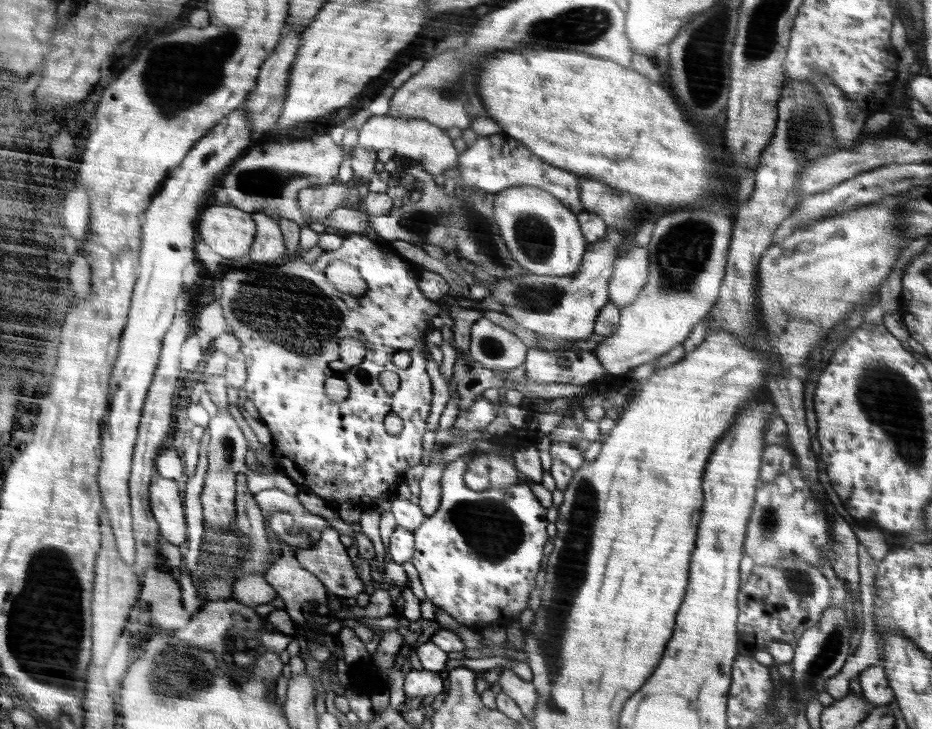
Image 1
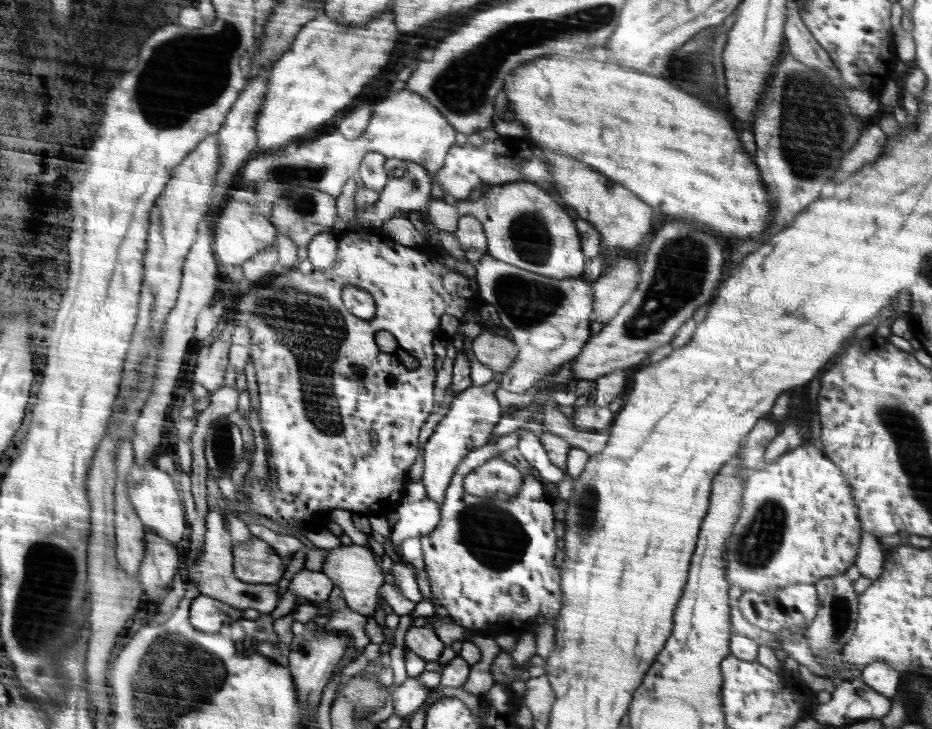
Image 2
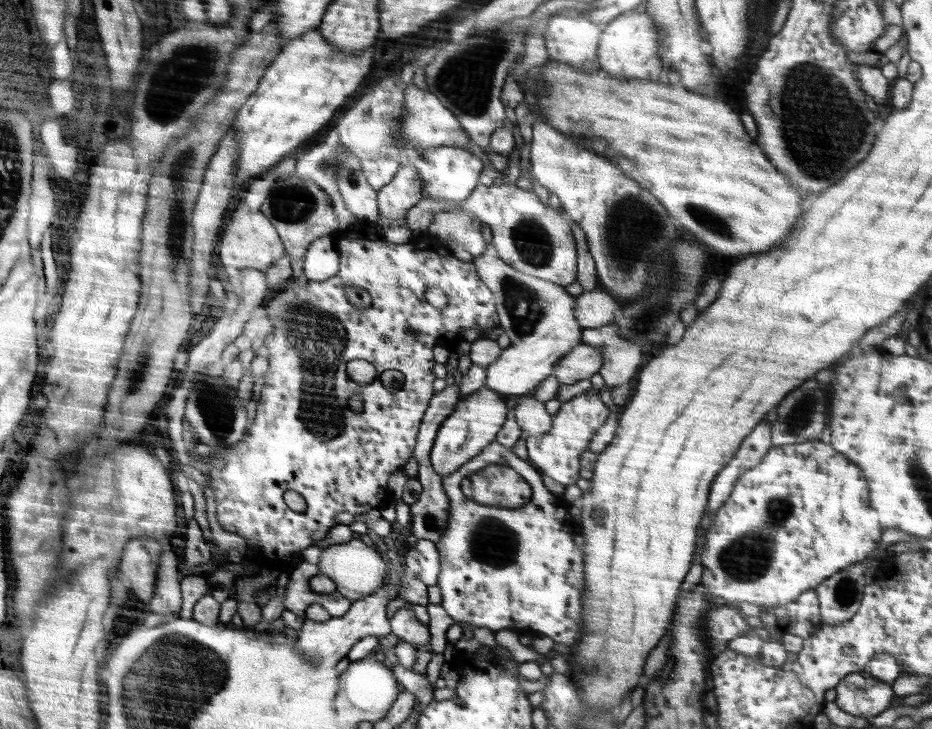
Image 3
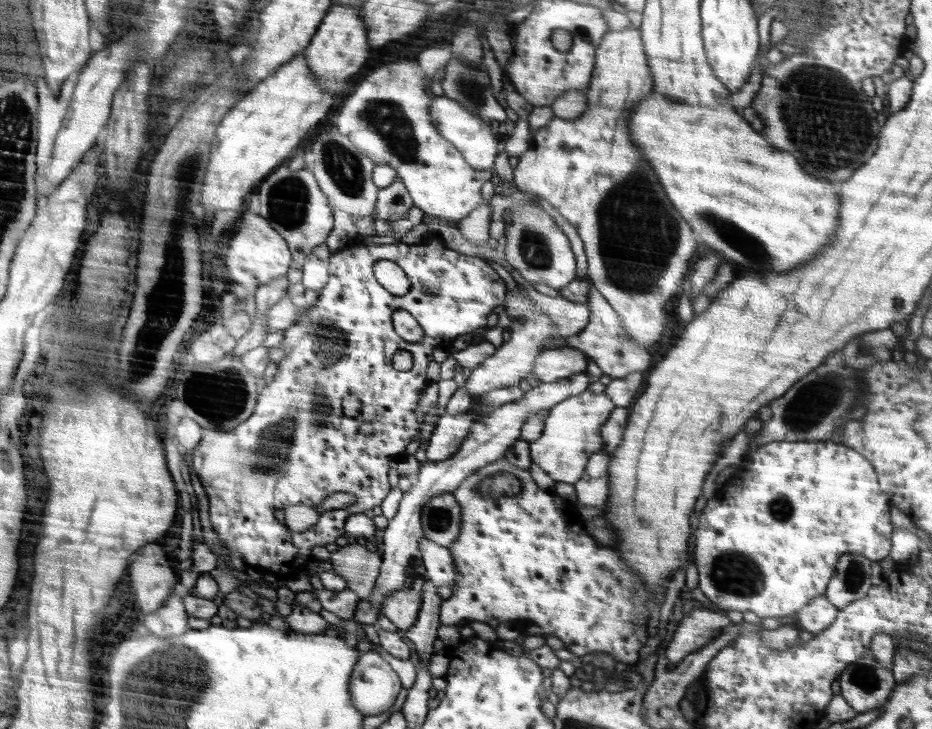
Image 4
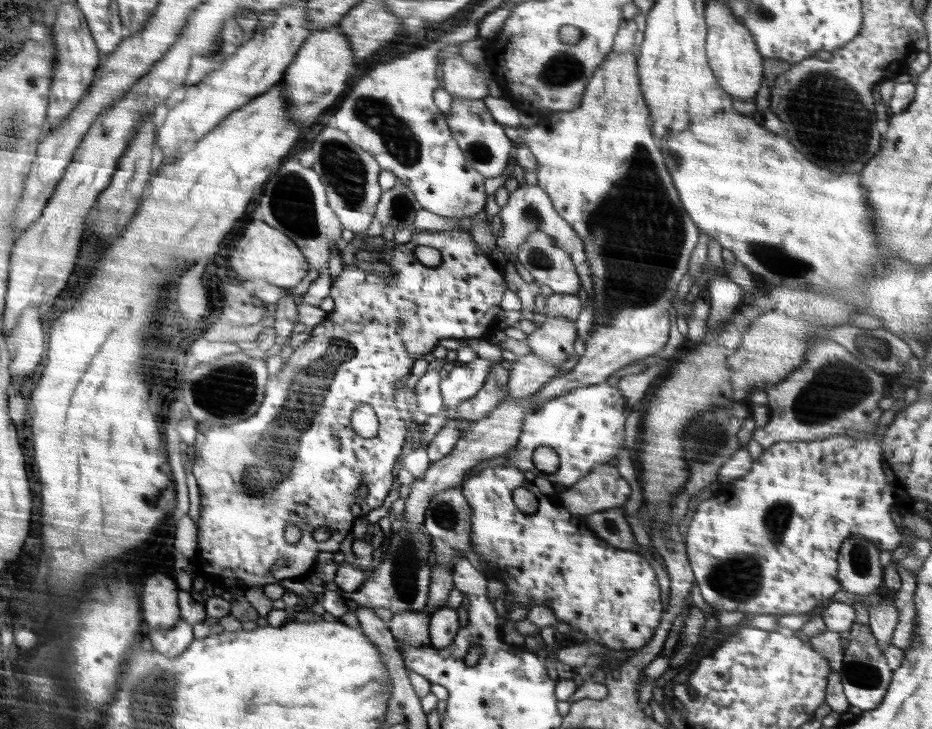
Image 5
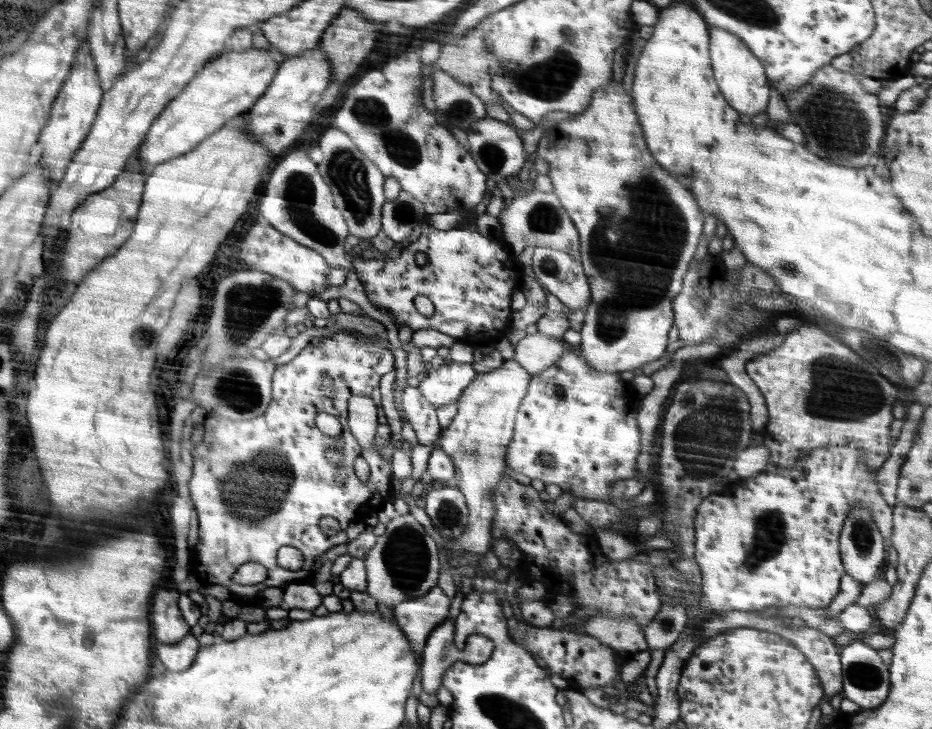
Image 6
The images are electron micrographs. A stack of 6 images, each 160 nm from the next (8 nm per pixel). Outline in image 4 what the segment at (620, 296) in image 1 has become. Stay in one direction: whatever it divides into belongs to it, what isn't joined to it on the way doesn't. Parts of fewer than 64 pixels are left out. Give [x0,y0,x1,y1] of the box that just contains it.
[527,285,590,338]

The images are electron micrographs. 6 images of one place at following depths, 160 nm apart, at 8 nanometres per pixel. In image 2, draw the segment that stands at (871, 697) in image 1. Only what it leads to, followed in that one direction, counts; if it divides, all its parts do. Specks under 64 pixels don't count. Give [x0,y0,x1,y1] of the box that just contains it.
[861,661,901,699]

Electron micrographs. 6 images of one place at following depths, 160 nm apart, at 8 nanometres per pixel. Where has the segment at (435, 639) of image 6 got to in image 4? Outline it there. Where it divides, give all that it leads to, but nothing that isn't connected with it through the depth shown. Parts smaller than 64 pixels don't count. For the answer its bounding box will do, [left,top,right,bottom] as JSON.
[439,458,650,664]

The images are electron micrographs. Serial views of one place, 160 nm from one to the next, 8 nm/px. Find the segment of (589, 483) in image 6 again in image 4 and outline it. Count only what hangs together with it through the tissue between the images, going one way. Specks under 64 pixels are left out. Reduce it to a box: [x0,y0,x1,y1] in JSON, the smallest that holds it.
[528,389,614,483]

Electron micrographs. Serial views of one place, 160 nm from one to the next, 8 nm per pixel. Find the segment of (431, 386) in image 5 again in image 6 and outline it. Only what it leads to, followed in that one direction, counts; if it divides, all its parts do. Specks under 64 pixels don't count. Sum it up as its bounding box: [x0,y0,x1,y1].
[401,386,442,444]

